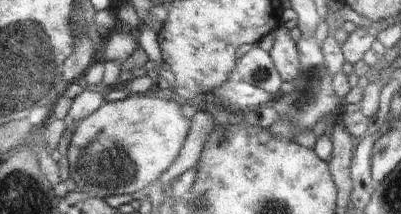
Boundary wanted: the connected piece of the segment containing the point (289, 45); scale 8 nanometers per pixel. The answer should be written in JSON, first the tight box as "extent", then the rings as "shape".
{"extent":[269,24,298,82],"shape":[[[284,24],[276,33],[276,41],[269,52],[281,81],[292,82],[298,77],[298,51],[295,42],[296,32],[289,31]]]}

